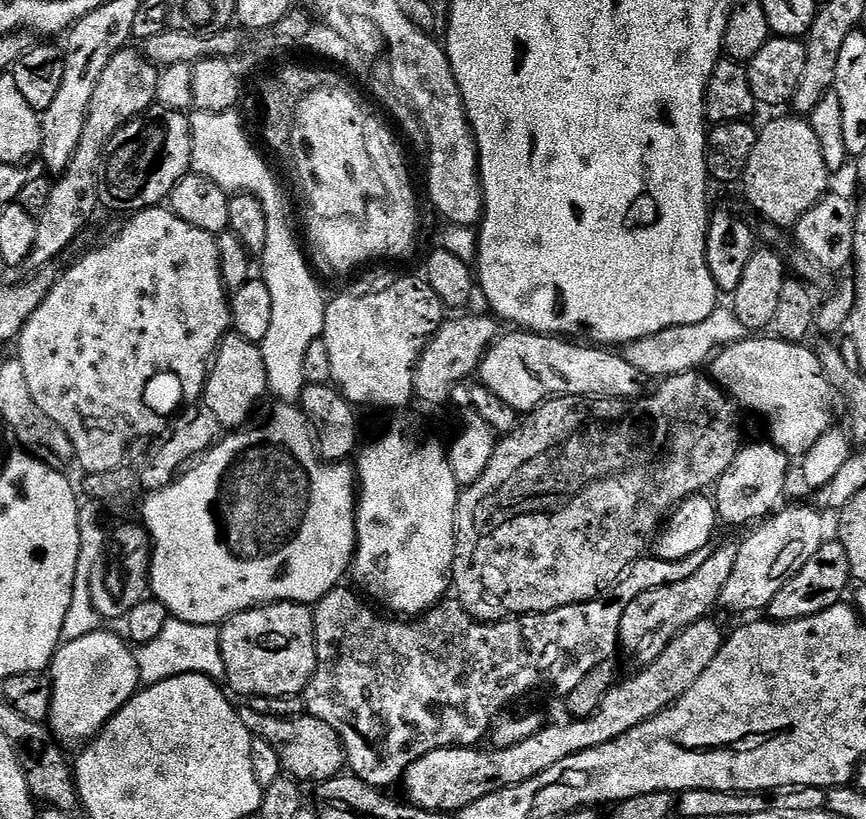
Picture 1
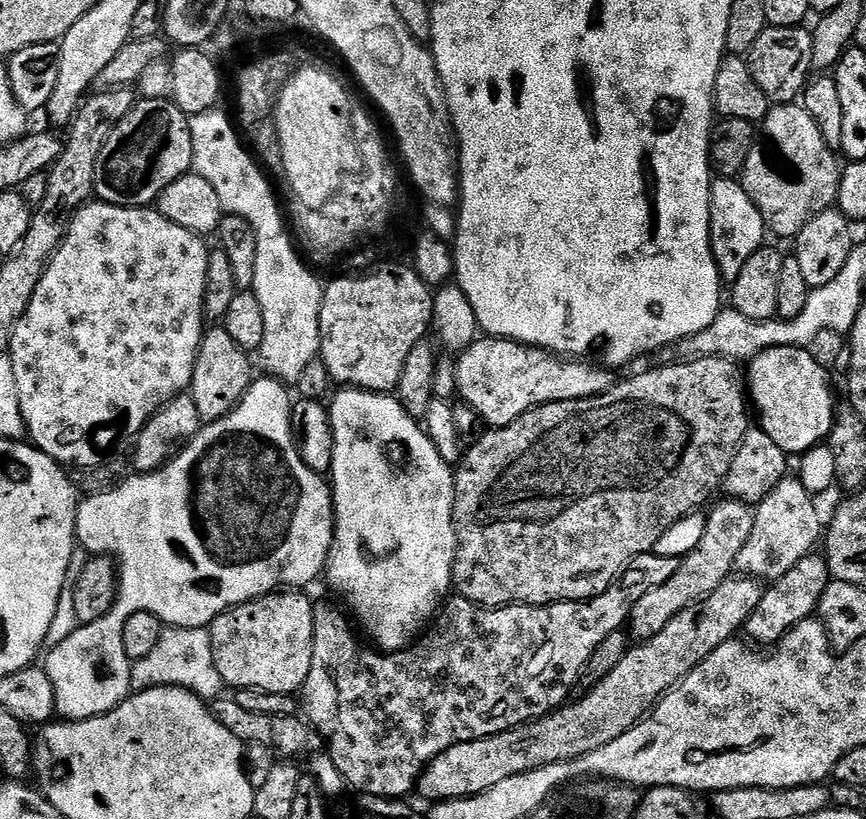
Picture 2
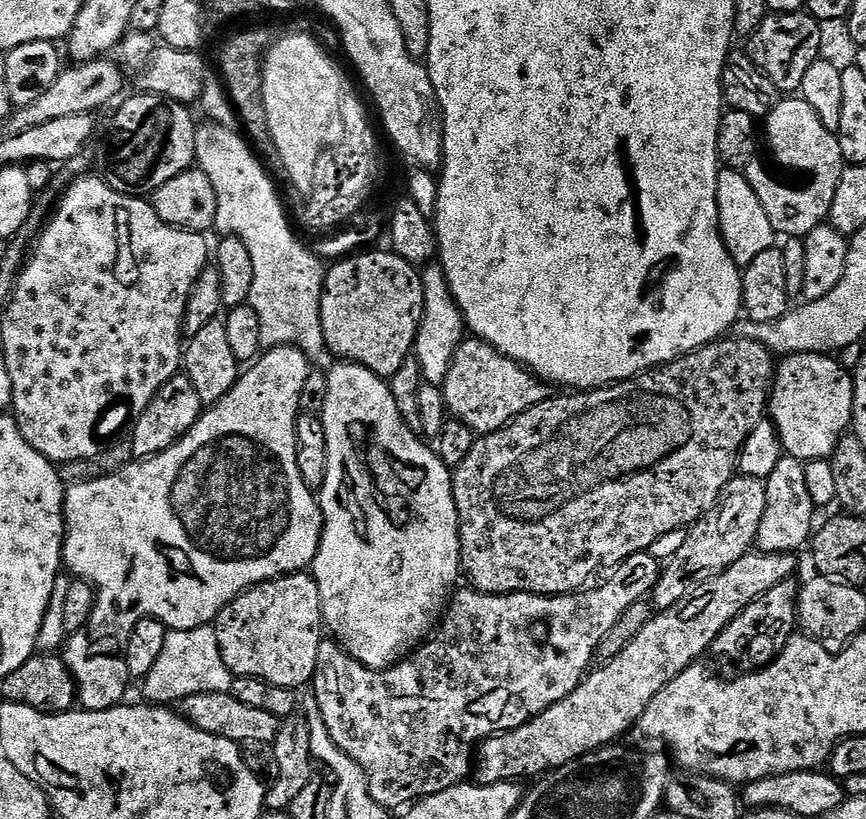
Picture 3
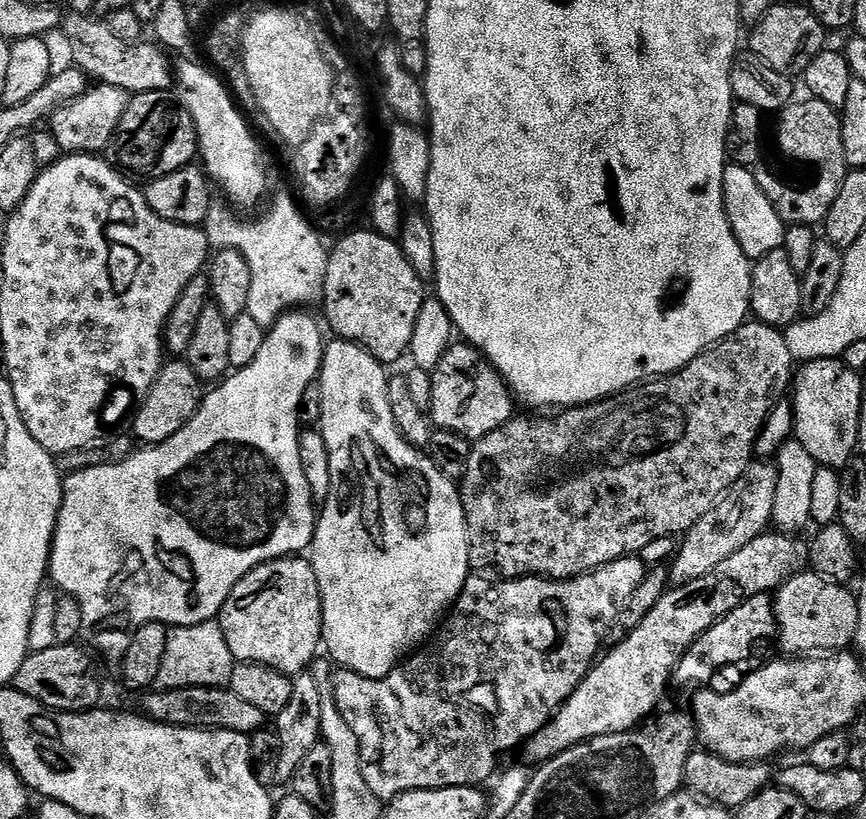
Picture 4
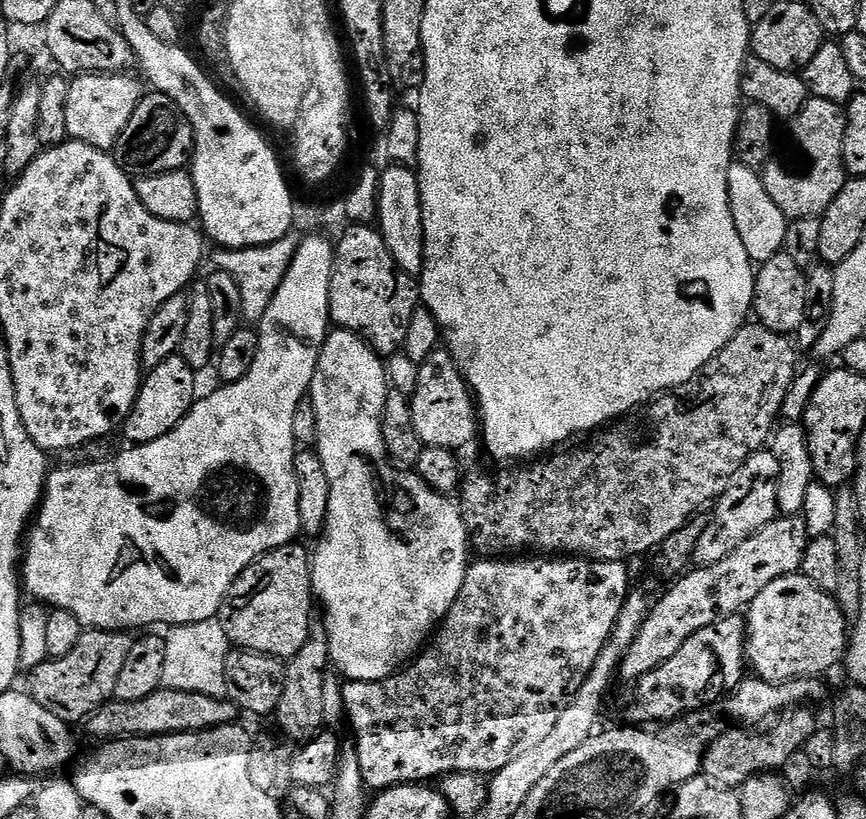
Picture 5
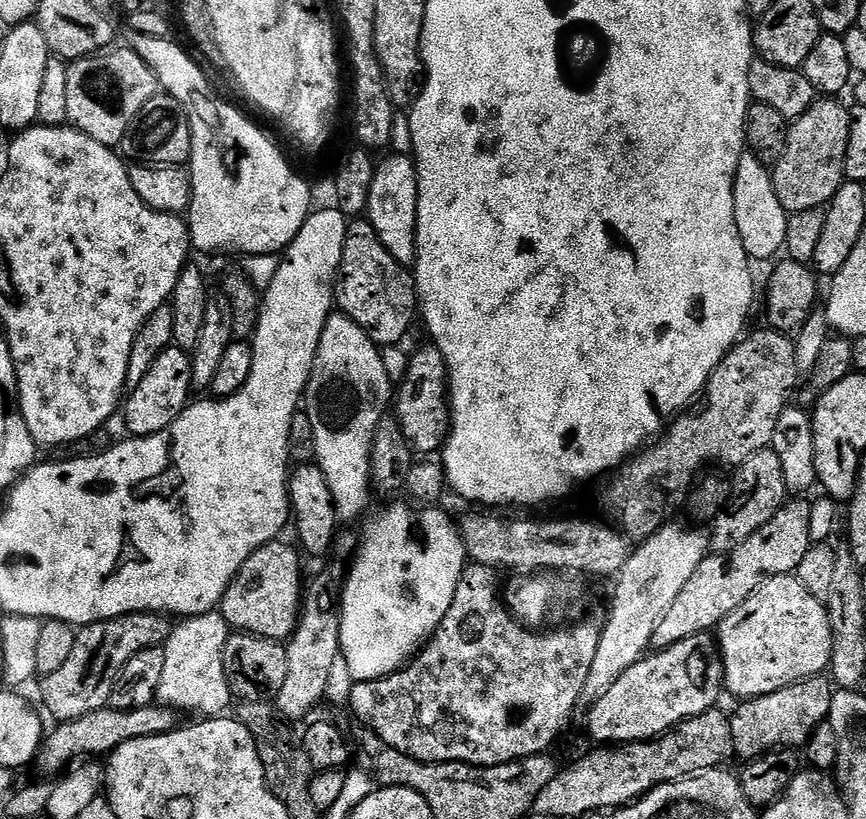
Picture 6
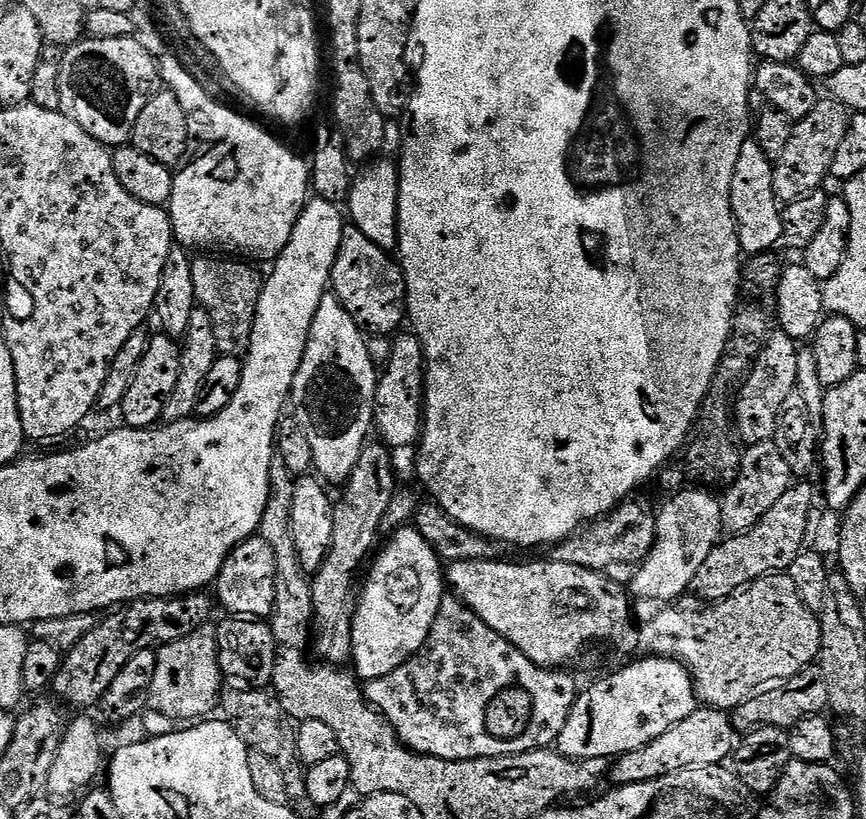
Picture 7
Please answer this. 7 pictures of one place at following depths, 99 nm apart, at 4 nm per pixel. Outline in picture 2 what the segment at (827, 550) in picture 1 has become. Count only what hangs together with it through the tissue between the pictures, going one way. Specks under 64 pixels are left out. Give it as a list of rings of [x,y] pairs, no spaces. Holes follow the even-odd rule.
[[[809,554],[806,558],[802,558],[798,566],[786,570],[786,574],[782,574],[780,580],[769,583],[765,587],[762,602],[758,602],[754,614],[750,614],[743,627],[743,631],[748,632],[747,639],[753,645],[775,646],[787,632],[794,626],[798,626],[798,622],[817,615],[822,594],[826,592],[826,586],[832,580],[832,572],[828,569],[827,559],[823,555],[816,555]]]

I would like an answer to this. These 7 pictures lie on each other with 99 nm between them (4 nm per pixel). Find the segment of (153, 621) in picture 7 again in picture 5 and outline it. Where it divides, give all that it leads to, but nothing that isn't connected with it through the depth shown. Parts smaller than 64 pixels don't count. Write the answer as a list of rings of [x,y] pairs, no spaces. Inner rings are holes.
[[[84,630],[74,650],[65,657],[43,660],[27,673],[27,691],[50,714],[69,722],[87,721],[93,712],[116,695],[118,674],[130,655],[133,637],[128,632],[102,632]]]

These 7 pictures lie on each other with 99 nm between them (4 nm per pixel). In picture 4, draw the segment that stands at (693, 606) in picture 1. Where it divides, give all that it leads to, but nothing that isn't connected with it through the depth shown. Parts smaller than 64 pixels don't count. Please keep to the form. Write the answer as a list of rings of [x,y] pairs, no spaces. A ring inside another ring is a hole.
[[[753,463],[749,466],[743,476],[728,489],[716,508],[710,510],[710,514],[702,517],[693,528],[688,529],[676,561],[670,564],[673,585],[688,584],[692,580],[710,574],[710,570],[714,570],[714,566],[722,566],[722,562],[726,562],[730,554],[738,554],[742,546],[764,535],[772,524],[776,497],[776,468],[771,463],[768,464]]]

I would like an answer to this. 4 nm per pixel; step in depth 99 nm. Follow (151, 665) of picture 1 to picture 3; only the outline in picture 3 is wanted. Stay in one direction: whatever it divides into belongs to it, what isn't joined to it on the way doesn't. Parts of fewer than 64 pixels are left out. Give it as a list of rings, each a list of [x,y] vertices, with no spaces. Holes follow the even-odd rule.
[[[215,627],[169,631],[166,646],[162,646],[162,654],[158,654],[158,662],[154,662],[147,676],[143,677],[143,699],[153,706],[172,706],[175,705],[175,700],[176,703],[183,702],[194,694],[231,692],[233,679],[232,671],[222,658]]]

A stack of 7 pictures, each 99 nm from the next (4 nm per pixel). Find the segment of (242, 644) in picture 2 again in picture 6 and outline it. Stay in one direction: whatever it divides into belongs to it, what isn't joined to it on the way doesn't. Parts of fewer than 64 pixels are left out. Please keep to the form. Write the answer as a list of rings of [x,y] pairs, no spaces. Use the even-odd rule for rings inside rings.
[[[280,543],[267,544],[250,554],[250,558],[230,582],[218,605],[229,629],[281,642],[287,641],[296,631],[302,607],[301,553],[295,547],[292,549],[290,545]]]

